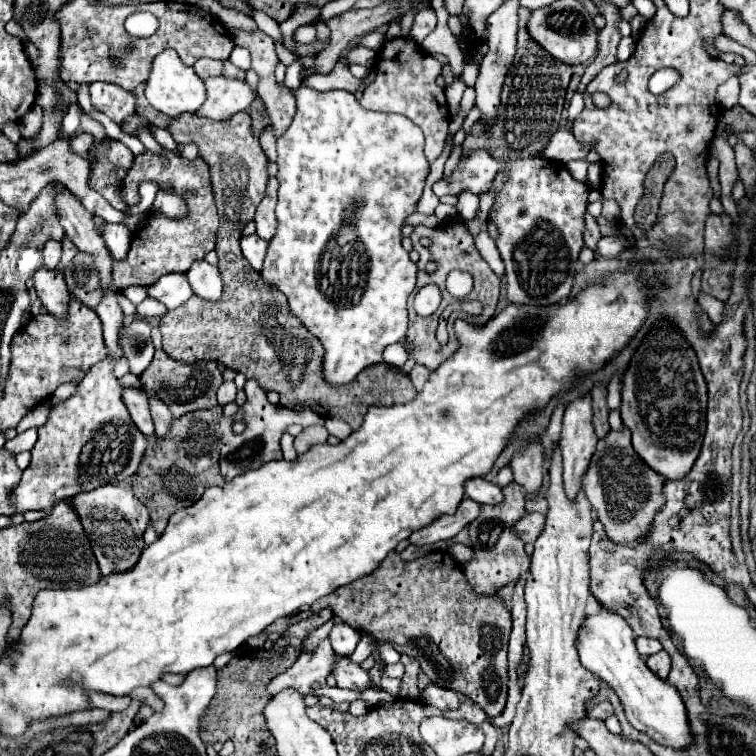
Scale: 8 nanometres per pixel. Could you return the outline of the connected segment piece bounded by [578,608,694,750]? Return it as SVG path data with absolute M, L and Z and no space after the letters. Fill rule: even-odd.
M600 608L598 614L588 616L584 628L580 630L578 652L580 662L614 688L632 728L650 736L660 746L674 750L688 750L692 746L692 728L688 726L688 712L680 692L644 664L634 646L634 634L624 618L606 608Z

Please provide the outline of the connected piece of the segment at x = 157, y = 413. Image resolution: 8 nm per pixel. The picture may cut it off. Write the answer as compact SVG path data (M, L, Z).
M150 396L150 412L152 412L154 426L156 426L156 438L158 440L166 438L166 434L170 430L170 424L172 424L172 414L170 414L168 406L160 398Z

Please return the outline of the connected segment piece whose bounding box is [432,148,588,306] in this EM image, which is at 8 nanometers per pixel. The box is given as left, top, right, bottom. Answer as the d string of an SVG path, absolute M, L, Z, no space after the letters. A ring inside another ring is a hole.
M478 148L460 158L452 174L438 180L432 190L436 196L458 196L464 190L480 196L492 190L492 182L500 172L506 172L506 180L494 196L488 220L498 228L496 246L506 266L506 296L512 304L548 306L564 302L574 284L578 252L584 246L582 230L588 188L574 180L562 162L548 158L498 162L486 148Z

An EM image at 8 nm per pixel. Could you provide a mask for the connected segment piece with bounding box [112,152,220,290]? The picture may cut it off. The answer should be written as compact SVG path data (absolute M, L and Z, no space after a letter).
M152 152L136 156L134 166L128 172L124 186L122 186L122 198L126 200L128 206L134 206L140 202L138 184L142 180L158 180L162 188L172 188L174 192L178 192L186 200L190 214L182 220L170 220L170 218L158 216L156 212L150 212L150 222L144 228L140 228L132 238L128 258L122 262L114 260L112 282L114 282L116 290L122 290L132 284L148 288L162 274L170 274L170 272L184 274L190 270L190 266L196 260L204 260L204 256L210 250L214 250L214 246L216 246L216 230L220 226L220 220L218 220L214 196L212 196L208 164L202 158L188 162L170 152L166 152L166 156L158 156Z

